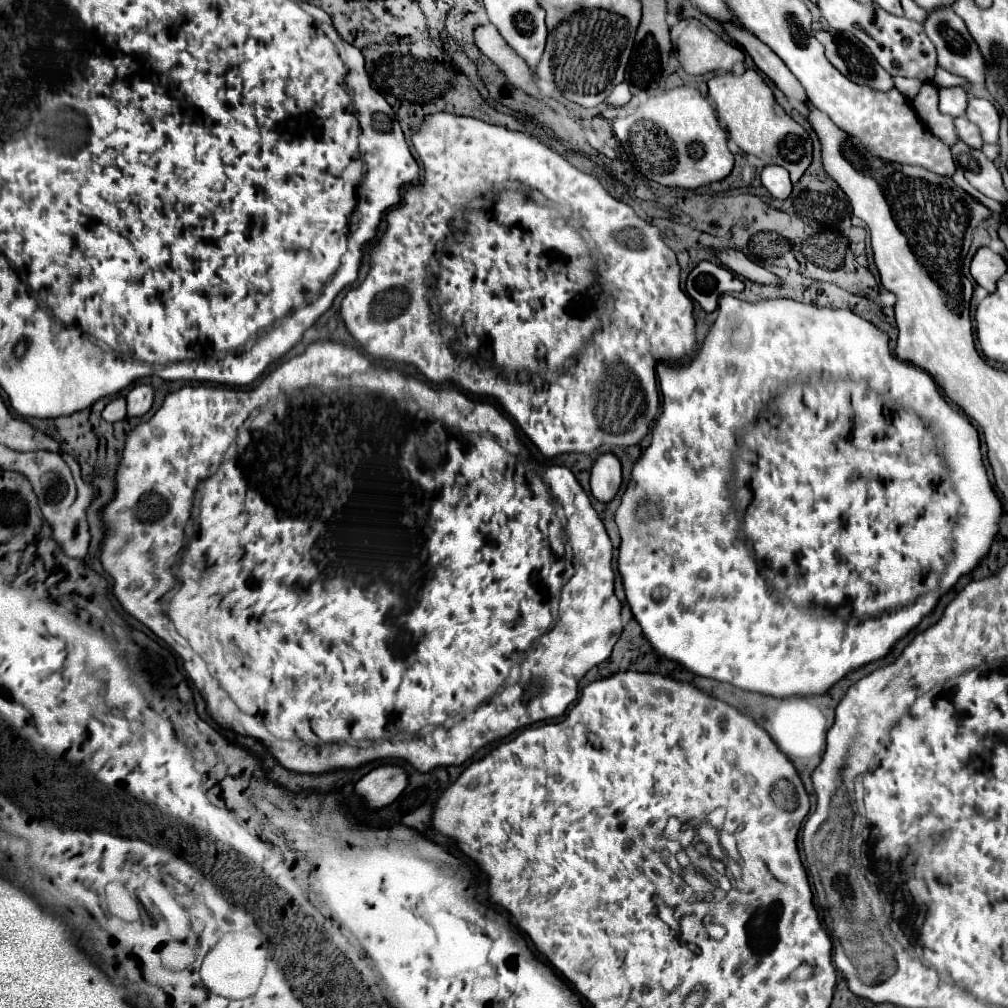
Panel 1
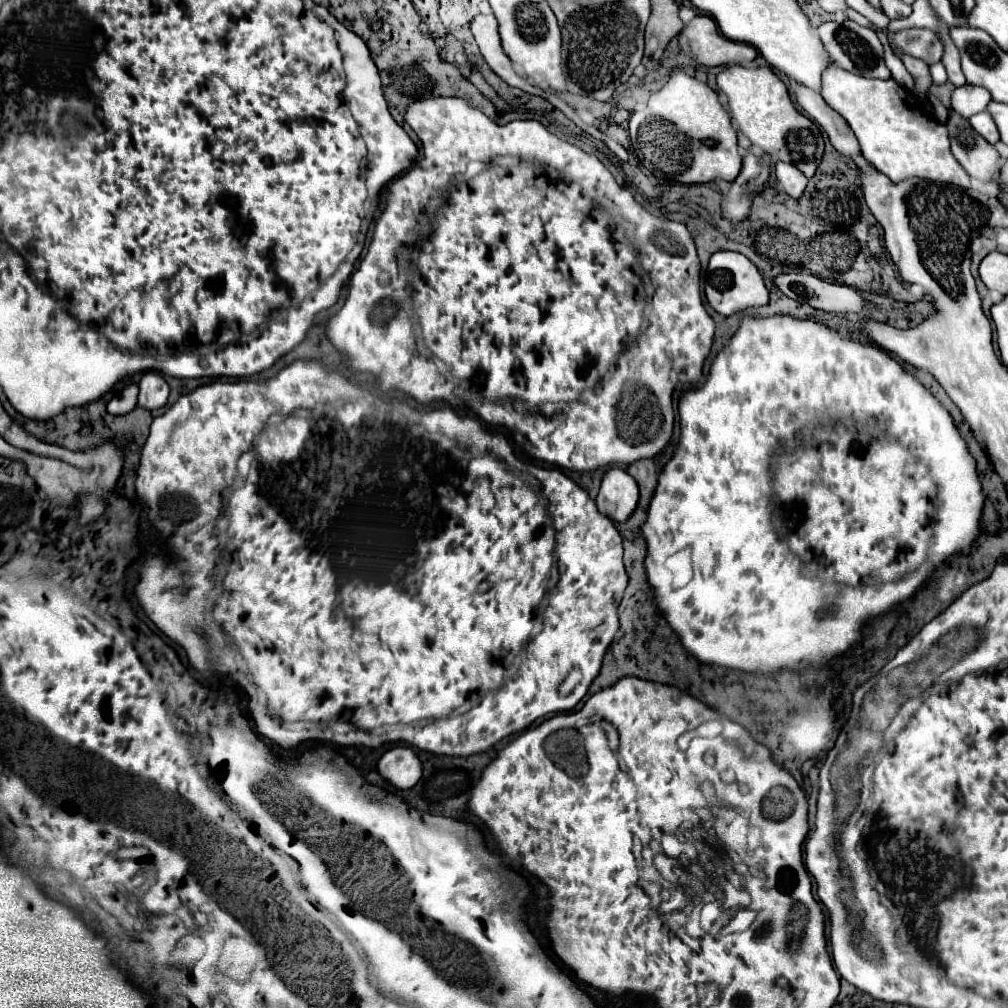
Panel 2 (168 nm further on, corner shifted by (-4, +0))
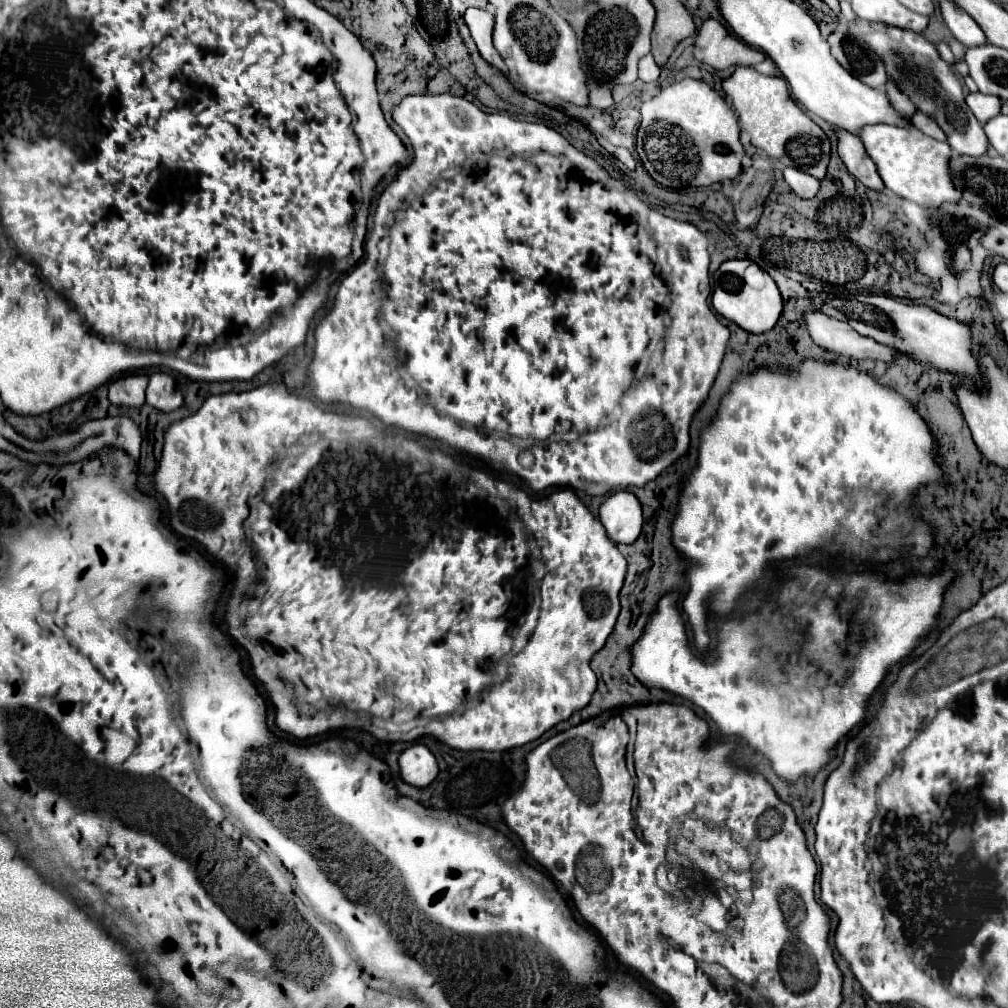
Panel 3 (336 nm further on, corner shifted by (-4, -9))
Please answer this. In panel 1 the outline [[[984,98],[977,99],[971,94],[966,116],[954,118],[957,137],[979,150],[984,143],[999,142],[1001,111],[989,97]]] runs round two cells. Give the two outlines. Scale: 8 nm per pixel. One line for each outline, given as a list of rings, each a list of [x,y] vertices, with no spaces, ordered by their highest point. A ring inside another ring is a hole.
[[[971,94],[966,117],[979,127],[984,143],[997,144],[1001,111],[989,97],[984,96],[984,98],[977,99],[975,94]]]
[[[966,116],[954,118],[957,137],[973,149],[981,150],[984,144],[981,131],[975,123]]]

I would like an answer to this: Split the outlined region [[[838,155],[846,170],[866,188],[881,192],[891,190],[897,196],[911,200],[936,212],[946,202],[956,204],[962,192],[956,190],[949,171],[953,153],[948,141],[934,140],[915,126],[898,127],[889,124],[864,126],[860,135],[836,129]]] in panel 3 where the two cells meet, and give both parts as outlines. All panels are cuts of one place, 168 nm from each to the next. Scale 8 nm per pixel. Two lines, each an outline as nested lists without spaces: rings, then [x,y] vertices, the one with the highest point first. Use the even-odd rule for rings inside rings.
[[[884,123],[864,126],[859,137],[887,190],[923,208],[933,208],[933,212],[946,202],[956,204],[960,201],[962,192],[956,190],[950,176],[949,160],[953,153],[948,141],[934,140],[913,125],[898,127]]]
[[[836,129],[836,136],[839,140],[838,155],[845,163],[846,170],[849,170],[851,175],[866,188],[878,192],[886,190],[881,175],[878,174],[877,166],[867,154],[860,137],[839,129]]]

